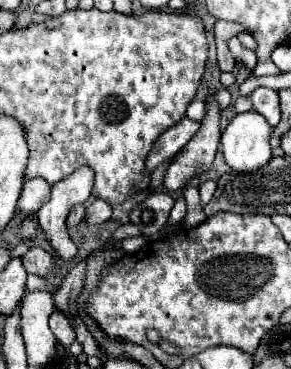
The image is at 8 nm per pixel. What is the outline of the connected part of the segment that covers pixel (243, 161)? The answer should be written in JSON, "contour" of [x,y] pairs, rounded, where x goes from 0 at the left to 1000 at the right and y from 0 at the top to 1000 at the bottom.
{"contour":[[[873,298],[804,314],[797,331],[777,341],[777,352],[763,358],[763,374],[756,374],[777,444],[804,466],[873,466],[887,455],[914,450],[928,439],[928,428],[935,428],[935,407],[928,407],[928,390],[921,390],[928,358],[935,358],[935,347]]]}

